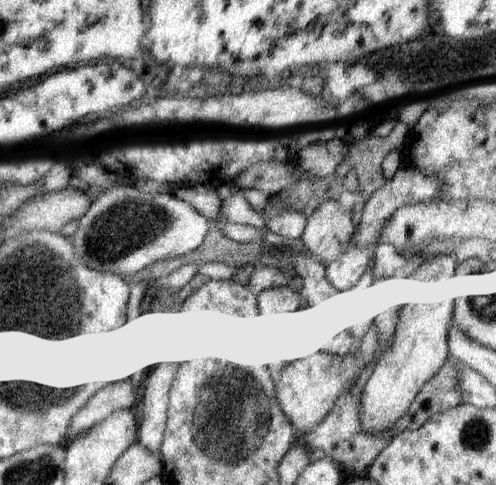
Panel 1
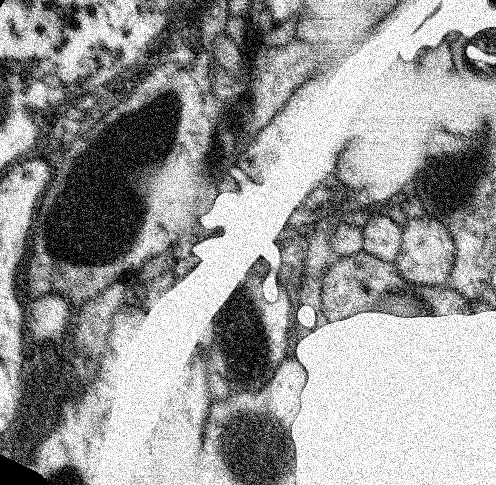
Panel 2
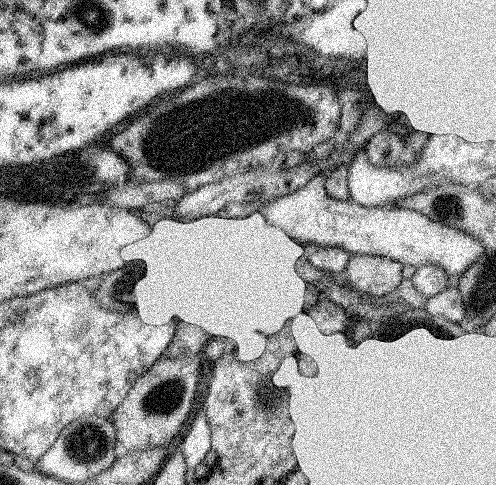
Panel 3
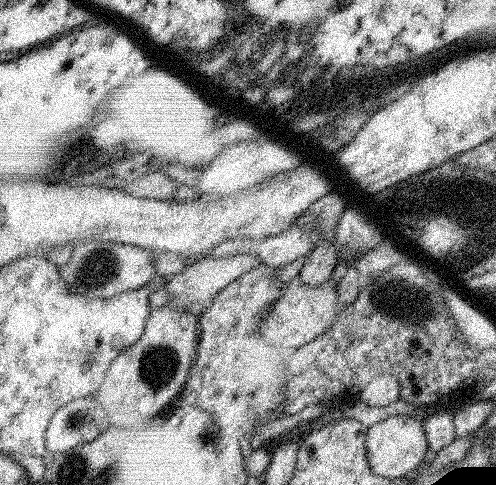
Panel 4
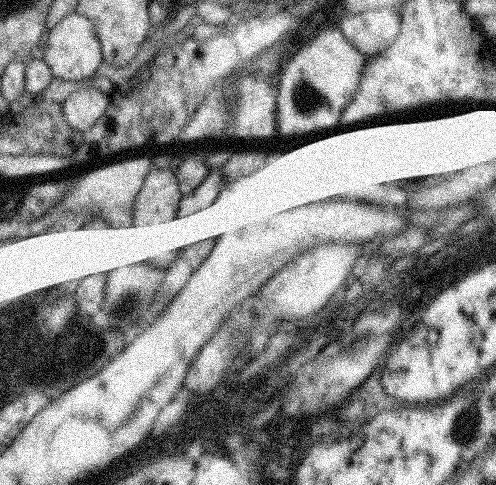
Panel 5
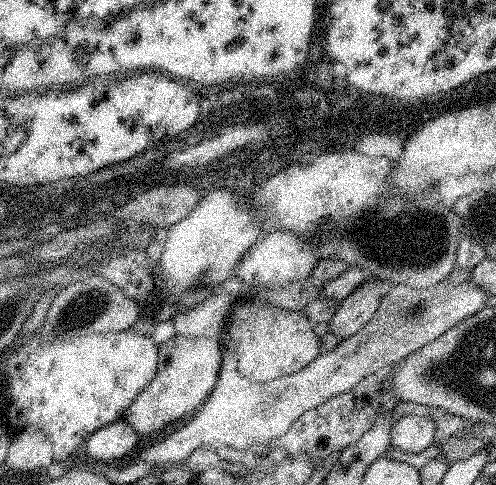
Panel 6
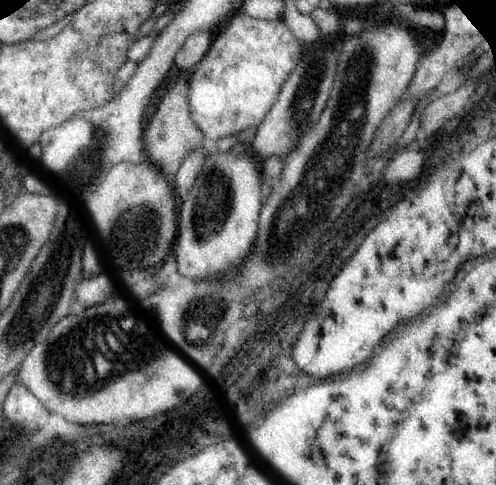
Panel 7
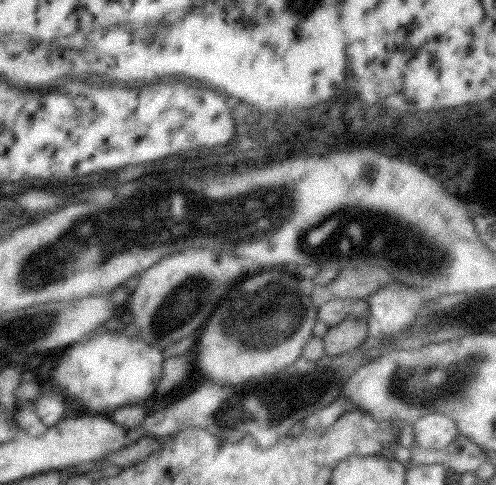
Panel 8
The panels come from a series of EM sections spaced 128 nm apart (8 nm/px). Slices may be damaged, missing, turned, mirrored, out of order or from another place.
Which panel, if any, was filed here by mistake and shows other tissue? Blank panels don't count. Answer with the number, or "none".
none

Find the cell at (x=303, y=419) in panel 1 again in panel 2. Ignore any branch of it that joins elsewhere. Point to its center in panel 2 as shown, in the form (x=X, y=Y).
(x=426, y=259)

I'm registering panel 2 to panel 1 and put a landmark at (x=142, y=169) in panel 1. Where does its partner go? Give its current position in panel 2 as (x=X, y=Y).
(x=162, y=242)

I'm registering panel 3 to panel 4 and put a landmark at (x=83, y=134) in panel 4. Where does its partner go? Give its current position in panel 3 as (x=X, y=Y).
(x=105, y=164)

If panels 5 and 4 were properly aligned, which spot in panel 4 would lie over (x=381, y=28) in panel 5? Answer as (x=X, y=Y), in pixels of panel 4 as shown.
(x=77, y=426)

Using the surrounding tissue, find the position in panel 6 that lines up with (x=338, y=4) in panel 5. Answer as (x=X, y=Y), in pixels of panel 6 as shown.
(x=128, y=470)

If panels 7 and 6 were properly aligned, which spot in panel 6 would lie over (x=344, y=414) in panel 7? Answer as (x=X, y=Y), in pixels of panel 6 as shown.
(x=191, y=50)

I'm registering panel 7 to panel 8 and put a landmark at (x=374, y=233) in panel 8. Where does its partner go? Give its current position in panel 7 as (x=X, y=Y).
(x=136, y=337)

